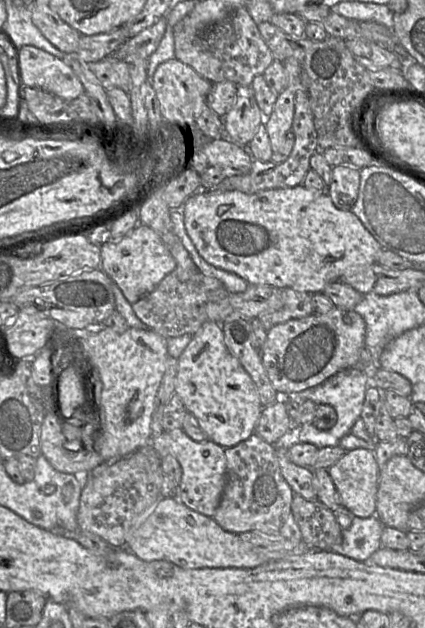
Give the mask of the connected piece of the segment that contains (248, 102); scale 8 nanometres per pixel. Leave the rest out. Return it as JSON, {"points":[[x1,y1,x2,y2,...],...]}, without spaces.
{"points":[[240,85,234,104,222,117,224,136,235,144,245,146,253,138,263,118,251,87]]}

